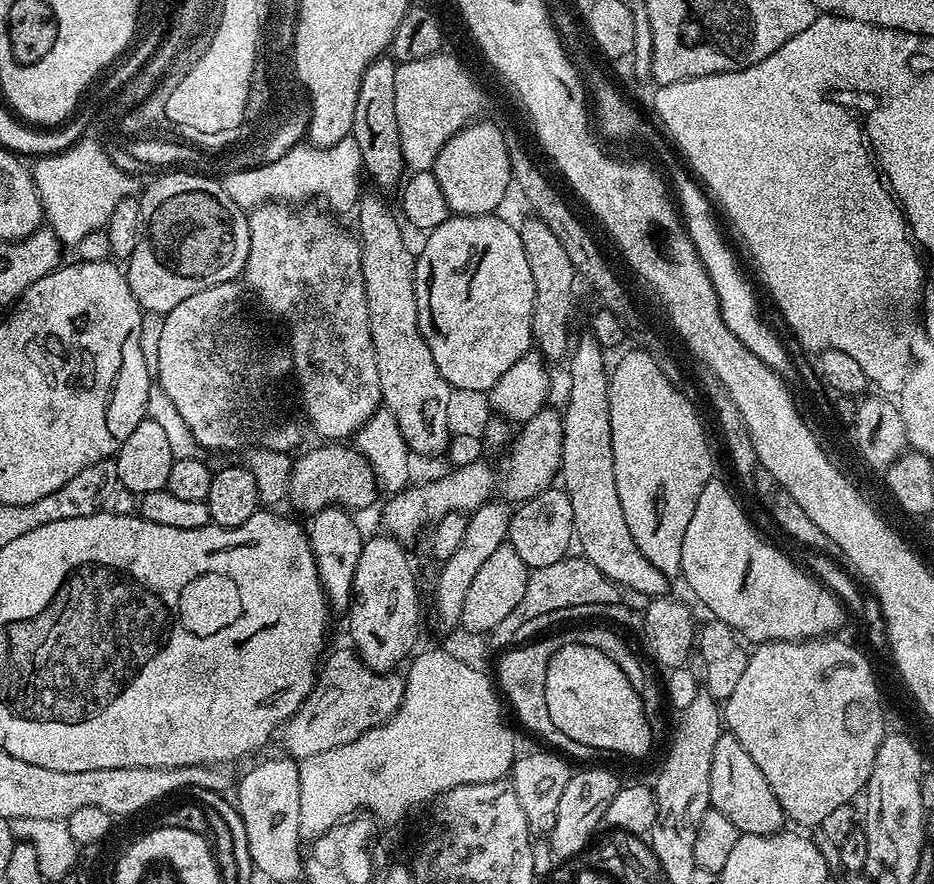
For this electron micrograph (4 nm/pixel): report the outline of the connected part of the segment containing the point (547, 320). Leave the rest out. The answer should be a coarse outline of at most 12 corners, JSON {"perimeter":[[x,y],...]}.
{"perimeter":[[544,221],[519,225],[534,274],[532,339],[569,355],[576,267]]}

